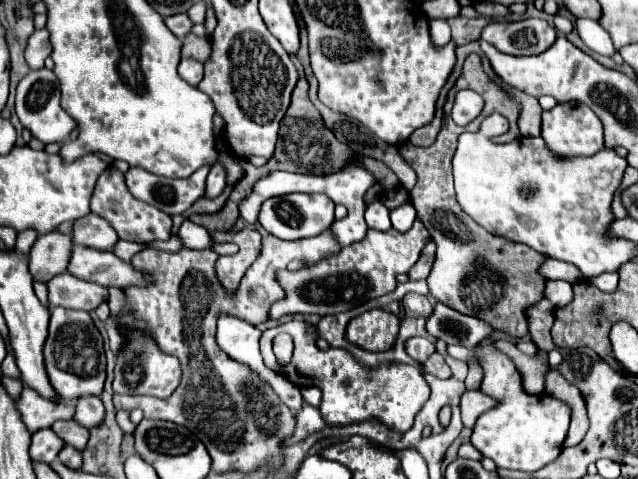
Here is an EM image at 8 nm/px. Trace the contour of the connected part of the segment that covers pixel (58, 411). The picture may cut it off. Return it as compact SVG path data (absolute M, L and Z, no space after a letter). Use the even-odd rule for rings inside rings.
M30 387L22 389L20 397L16 399L16 407L30 433L46 429L54 421L72 419L72 415L74 415L74 403L66 403L66 401L52 403L52 401L36 395L36 391Z

